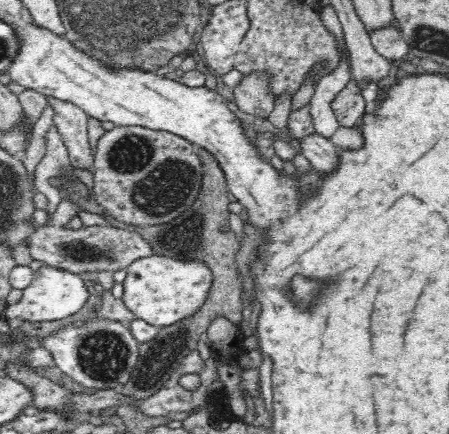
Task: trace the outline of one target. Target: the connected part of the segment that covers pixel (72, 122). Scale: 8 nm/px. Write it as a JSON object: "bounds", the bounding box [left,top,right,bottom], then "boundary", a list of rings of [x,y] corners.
{"bounds":[49,98,93,169],"boundary":[[[58,98],[50,99],[49,103],[53,105],[55,111],[53,123],[57,125],[60,137],[69,151],[71,164],[73,167],[92,169],[93,157],[86,131],[88,115],[78,106]]]}

